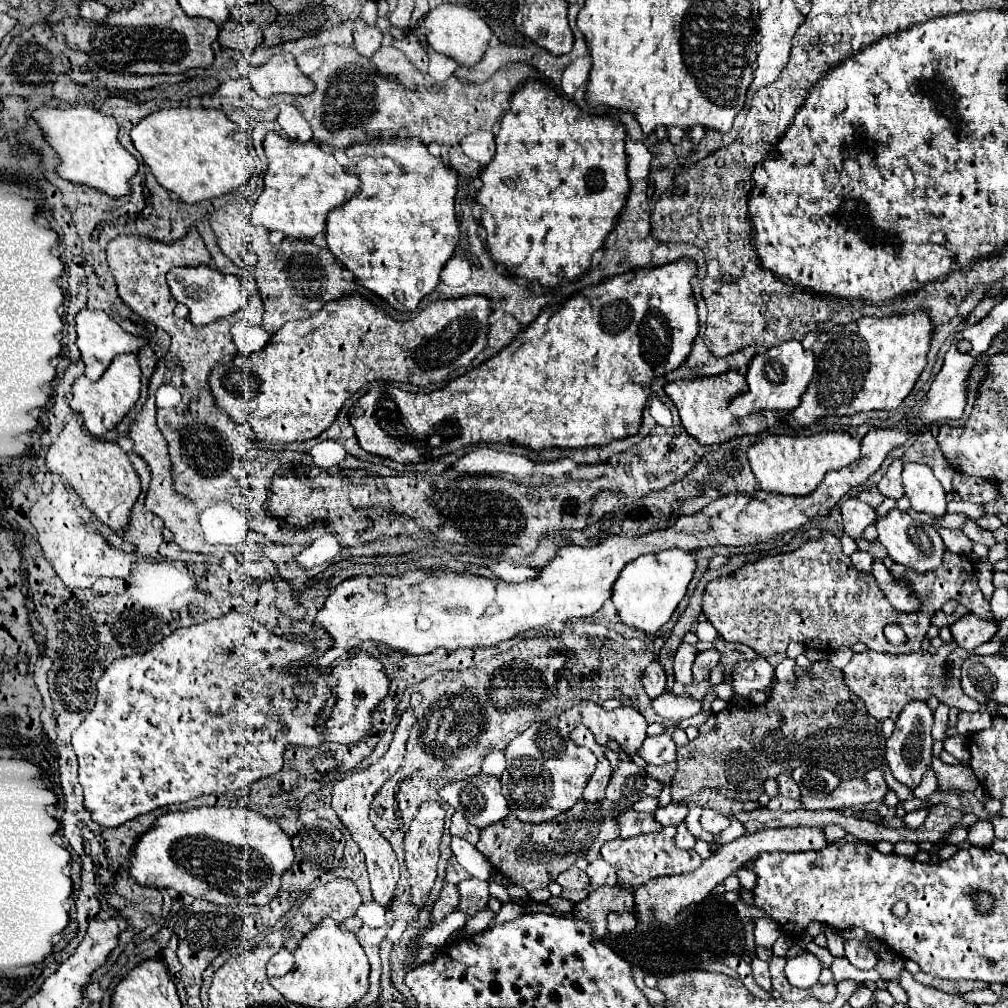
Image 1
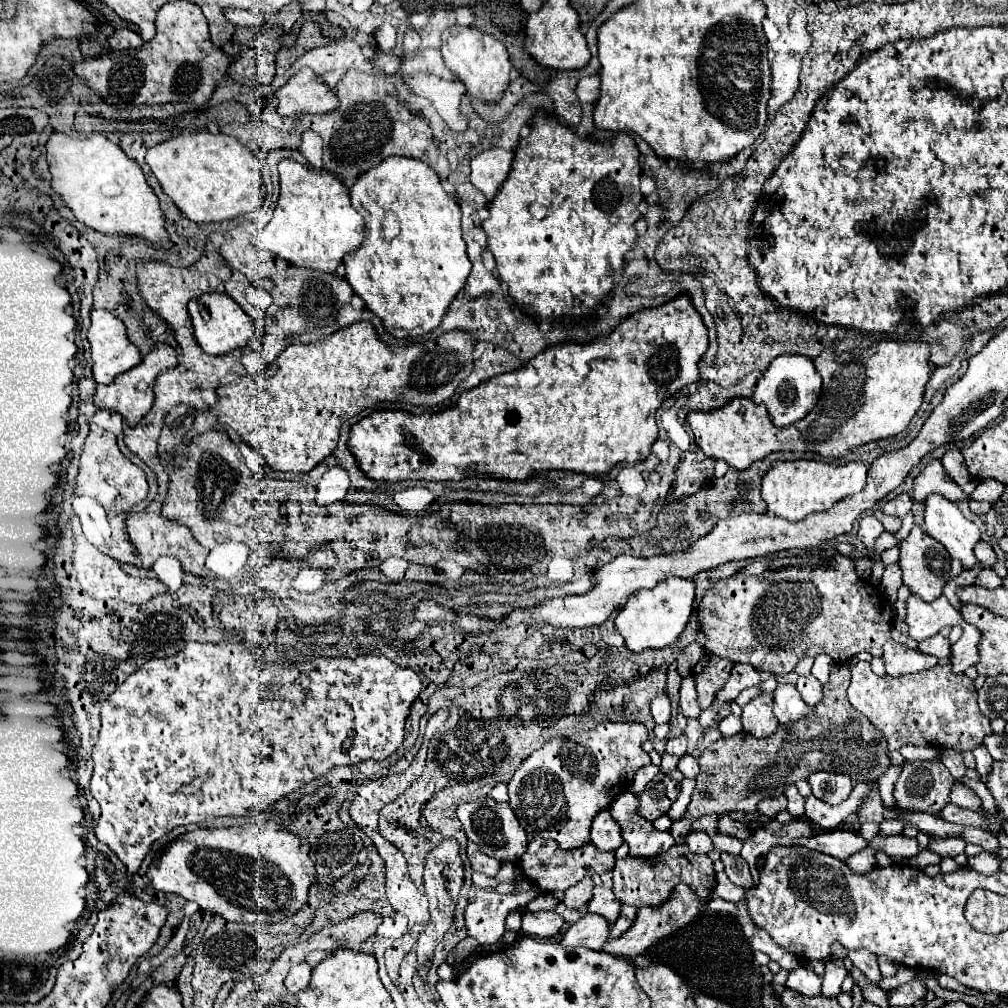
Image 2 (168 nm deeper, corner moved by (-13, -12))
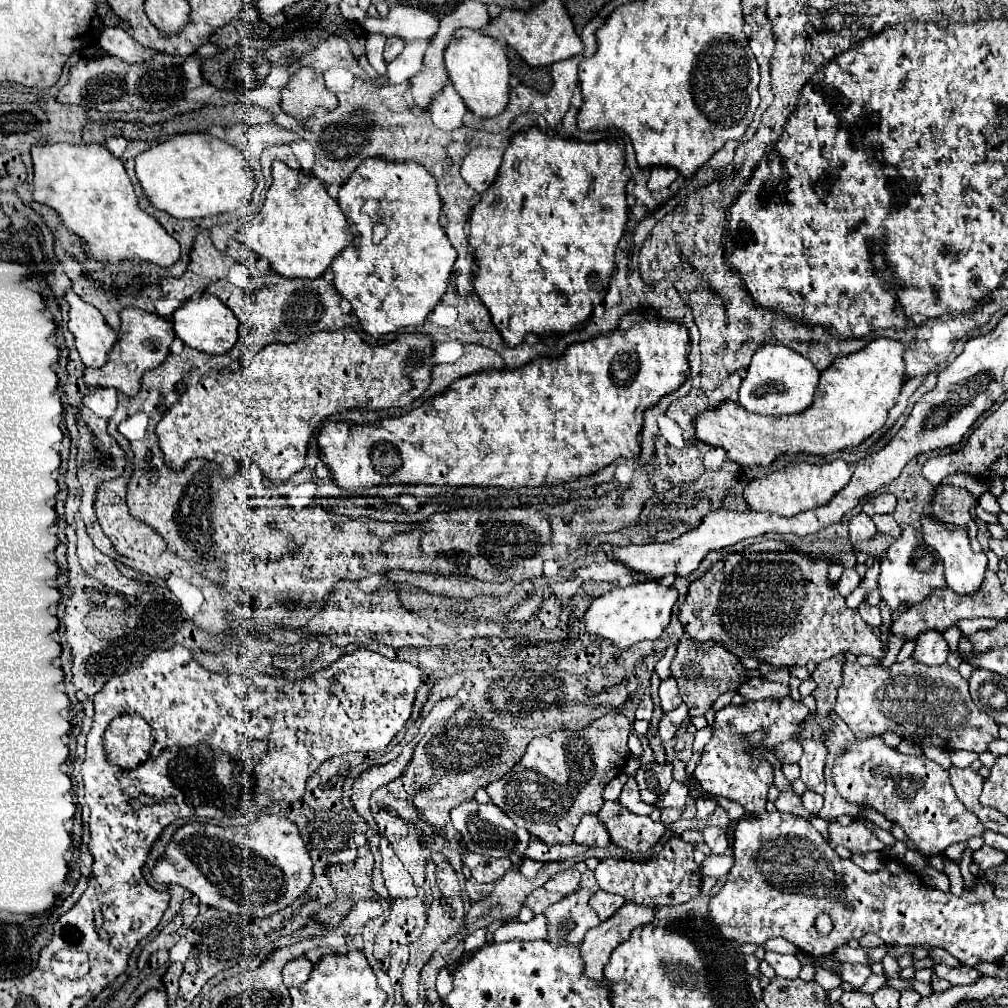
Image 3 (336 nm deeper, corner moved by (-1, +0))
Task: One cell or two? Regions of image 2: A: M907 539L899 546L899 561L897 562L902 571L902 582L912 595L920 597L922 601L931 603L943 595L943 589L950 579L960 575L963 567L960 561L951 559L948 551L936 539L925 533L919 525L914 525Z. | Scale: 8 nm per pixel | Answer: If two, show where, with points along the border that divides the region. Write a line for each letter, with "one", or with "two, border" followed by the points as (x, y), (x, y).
A: one

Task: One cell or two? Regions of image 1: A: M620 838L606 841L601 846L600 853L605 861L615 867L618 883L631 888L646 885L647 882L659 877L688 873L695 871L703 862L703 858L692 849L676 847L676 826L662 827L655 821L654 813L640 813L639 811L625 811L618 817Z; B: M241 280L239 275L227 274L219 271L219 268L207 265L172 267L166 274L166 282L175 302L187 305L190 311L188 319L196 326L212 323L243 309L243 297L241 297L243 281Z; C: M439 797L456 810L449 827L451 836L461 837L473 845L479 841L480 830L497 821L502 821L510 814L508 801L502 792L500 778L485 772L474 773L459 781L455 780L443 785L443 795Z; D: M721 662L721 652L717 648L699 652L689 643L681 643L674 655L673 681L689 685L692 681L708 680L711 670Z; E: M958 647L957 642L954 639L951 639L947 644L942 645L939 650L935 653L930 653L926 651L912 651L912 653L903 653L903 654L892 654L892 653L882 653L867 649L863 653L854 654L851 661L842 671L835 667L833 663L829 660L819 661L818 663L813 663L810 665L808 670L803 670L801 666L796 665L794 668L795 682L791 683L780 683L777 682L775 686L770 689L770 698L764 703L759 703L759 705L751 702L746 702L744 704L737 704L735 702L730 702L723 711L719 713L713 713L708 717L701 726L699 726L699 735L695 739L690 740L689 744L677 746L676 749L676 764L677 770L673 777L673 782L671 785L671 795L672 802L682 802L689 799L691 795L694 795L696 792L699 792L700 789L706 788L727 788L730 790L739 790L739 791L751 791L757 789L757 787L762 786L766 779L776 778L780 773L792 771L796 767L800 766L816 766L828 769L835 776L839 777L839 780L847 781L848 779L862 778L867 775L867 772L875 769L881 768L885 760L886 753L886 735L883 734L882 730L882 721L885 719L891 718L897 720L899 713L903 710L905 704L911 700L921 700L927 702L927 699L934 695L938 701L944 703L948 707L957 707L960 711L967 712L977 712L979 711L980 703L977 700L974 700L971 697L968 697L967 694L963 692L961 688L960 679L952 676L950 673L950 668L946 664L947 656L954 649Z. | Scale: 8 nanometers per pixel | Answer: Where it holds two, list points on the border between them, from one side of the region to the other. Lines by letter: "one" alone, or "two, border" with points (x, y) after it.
A: two, border (662, 828), (627, 838), (620, 838)
B: one
C: two, border (456, 810), (468, 820), (480, 829)
D: two, border (700, 652), (692, 663), (691, 675), (693, 680)
E: two, border (842, 671), (846, 685), (863, 702), (866, 710), (881, 722)

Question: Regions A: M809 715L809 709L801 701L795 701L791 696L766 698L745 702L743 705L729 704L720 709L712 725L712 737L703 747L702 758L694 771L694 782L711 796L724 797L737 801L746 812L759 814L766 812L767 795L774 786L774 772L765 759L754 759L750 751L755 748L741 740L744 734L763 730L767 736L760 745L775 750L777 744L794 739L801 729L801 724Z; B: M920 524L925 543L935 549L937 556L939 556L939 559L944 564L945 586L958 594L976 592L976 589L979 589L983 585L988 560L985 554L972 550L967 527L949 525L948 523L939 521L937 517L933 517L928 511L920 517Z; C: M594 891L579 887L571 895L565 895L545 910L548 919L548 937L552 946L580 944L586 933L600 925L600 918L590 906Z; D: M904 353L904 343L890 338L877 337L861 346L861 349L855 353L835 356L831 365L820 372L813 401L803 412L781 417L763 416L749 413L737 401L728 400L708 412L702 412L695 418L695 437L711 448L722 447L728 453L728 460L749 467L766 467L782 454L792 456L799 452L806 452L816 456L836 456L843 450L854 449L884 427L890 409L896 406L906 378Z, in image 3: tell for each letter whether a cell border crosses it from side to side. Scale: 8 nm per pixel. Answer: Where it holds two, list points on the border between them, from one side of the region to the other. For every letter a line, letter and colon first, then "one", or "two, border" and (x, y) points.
A: one
B: one
C: one
D: one

